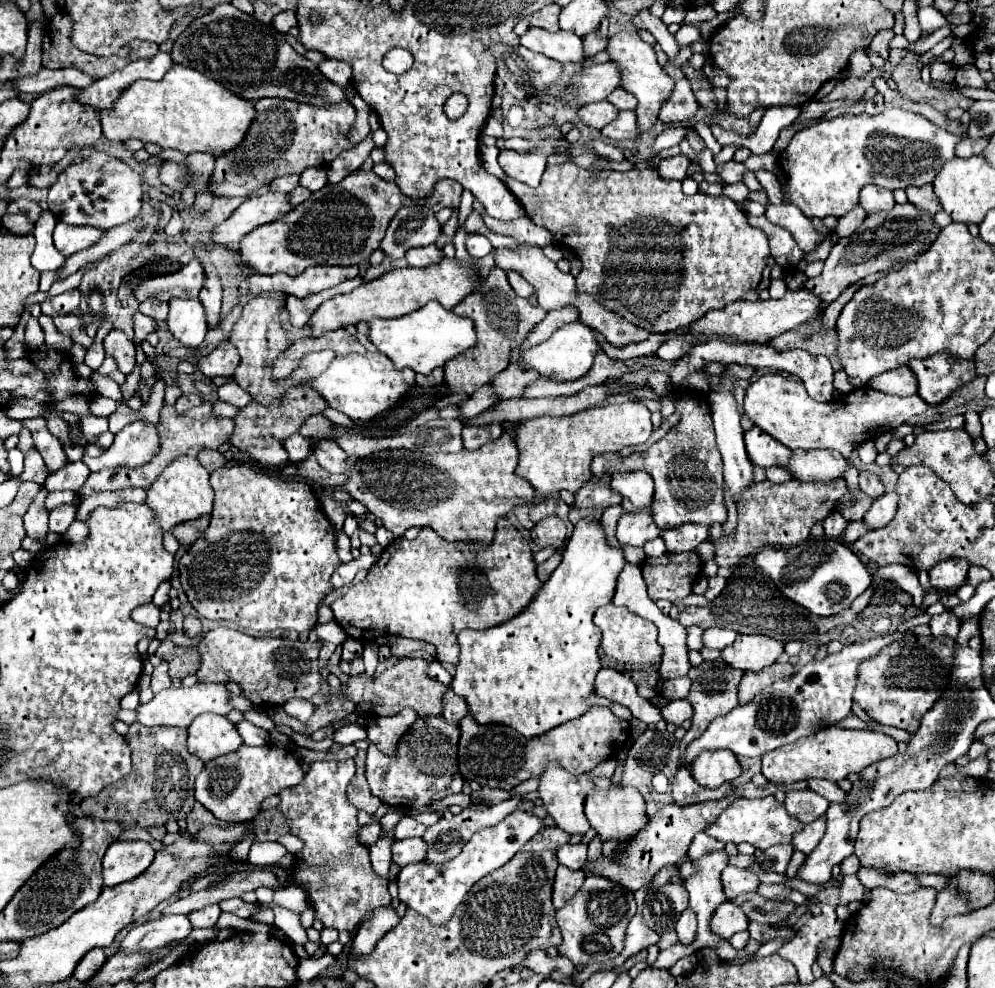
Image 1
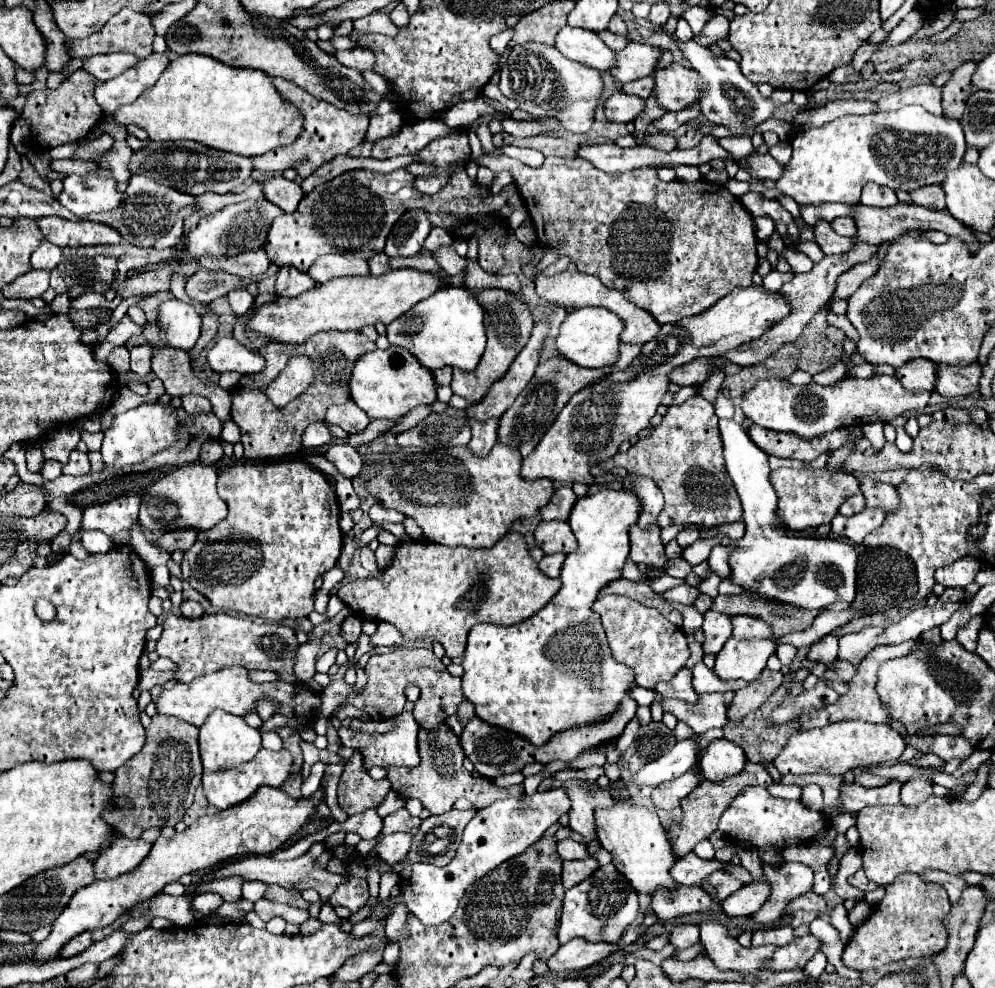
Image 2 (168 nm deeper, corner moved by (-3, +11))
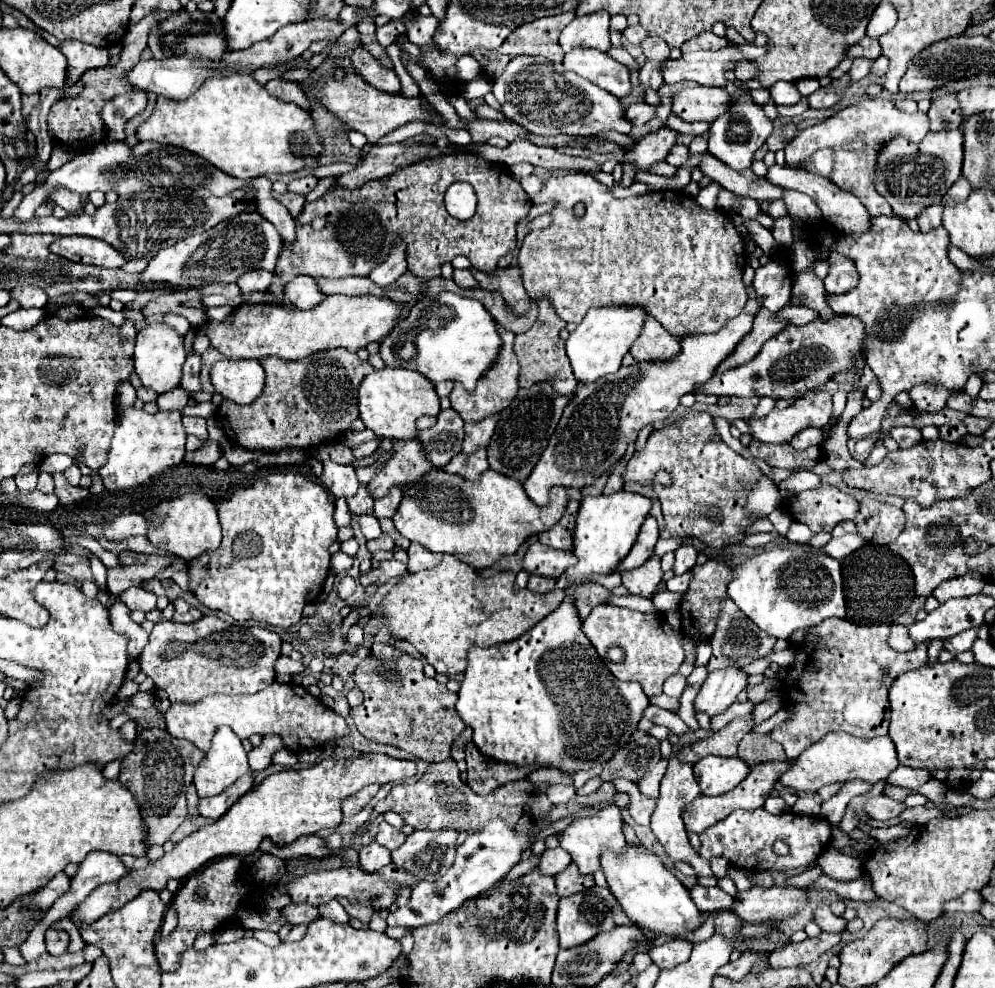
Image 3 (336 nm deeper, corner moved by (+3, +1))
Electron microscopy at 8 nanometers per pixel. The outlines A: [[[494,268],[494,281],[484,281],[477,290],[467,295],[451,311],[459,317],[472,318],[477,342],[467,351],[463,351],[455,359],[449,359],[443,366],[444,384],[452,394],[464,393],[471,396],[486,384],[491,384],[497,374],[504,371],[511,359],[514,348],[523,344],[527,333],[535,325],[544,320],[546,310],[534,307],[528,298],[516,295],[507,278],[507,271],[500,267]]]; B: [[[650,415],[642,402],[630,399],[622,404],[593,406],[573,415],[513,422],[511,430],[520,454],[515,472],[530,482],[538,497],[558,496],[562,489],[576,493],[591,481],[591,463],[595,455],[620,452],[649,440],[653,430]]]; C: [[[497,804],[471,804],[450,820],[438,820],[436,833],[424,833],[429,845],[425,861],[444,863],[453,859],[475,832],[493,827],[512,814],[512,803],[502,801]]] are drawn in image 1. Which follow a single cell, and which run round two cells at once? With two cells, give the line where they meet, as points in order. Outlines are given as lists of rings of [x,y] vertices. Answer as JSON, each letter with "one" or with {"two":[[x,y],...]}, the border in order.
{"A":"one","B":"one","C":"one"}

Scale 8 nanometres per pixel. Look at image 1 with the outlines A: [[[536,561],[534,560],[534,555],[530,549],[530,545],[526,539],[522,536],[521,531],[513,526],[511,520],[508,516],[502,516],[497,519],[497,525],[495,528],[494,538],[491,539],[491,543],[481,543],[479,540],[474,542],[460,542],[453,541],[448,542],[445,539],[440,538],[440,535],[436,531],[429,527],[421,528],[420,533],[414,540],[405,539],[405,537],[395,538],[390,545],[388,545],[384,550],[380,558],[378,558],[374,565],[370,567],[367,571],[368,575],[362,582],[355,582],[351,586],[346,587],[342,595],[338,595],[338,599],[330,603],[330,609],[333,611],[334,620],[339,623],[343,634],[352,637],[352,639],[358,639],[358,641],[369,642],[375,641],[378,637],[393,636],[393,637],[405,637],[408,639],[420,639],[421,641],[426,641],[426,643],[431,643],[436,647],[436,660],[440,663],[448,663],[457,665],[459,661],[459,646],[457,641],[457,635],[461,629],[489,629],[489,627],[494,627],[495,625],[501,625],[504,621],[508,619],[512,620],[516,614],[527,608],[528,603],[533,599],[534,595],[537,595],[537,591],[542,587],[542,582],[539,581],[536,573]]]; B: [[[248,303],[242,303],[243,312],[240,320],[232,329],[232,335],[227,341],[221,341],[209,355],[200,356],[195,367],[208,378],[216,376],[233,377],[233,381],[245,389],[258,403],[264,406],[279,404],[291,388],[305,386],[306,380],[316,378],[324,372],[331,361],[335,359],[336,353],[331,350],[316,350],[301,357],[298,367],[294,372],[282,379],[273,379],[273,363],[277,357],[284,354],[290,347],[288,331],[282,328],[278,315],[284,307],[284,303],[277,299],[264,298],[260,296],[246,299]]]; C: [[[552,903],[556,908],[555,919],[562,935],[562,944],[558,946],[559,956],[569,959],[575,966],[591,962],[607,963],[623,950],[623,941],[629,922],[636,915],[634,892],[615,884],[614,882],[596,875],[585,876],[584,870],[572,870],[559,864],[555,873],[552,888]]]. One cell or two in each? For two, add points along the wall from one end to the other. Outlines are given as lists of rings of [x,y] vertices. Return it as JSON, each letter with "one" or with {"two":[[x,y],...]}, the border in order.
{"A":"one","B":{"two":[[229,337],[240,359],[233,376]]},"C":{"two":[[585,876],[581,887],[556,910]]}}

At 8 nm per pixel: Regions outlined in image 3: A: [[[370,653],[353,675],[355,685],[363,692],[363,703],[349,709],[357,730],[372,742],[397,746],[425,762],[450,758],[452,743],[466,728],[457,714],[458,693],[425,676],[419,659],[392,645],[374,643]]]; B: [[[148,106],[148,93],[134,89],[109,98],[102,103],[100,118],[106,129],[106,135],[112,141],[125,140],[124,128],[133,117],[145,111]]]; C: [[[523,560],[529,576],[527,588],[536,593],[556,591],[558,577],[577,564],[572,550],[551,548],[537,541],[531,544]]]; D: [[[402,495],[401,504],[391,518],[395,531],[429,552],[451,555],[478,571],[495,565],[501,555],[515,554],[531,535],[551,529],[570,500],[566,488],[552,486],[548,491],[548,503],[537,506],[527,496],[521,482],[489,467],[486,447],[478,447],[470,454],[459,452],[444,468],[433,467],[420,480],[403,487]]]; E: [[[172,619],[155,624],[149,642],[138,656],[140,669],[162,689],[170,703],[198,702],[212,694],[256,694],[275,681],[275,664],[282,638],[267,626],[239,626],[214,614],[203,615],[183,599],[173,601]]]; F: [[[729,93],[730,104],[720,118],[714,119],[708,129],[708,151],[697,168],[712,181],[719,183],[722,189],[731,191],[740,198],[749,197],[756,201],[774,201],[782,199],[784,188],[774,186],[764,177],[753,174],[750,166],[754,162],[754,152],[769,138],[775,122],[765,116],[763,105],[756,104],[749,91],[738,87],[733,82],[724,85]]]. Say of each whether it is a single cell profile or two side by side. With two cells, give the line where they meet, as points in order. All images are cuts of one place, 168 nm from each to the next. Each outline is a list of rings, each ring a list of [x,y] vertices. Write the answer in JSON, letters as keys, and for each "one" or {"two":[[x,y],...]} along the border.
{"A":"one","B":"one","C":{"two":[[530,574],[537,573],[539,575],[557,577]]},"D":{"two":[[443,468],[472,480],[489,468]]},"E":{"two":[[203,615],[192,622],[171,621]]},"F":{"two":[[708,150],[715,157],[735,169],[749,168]]}}

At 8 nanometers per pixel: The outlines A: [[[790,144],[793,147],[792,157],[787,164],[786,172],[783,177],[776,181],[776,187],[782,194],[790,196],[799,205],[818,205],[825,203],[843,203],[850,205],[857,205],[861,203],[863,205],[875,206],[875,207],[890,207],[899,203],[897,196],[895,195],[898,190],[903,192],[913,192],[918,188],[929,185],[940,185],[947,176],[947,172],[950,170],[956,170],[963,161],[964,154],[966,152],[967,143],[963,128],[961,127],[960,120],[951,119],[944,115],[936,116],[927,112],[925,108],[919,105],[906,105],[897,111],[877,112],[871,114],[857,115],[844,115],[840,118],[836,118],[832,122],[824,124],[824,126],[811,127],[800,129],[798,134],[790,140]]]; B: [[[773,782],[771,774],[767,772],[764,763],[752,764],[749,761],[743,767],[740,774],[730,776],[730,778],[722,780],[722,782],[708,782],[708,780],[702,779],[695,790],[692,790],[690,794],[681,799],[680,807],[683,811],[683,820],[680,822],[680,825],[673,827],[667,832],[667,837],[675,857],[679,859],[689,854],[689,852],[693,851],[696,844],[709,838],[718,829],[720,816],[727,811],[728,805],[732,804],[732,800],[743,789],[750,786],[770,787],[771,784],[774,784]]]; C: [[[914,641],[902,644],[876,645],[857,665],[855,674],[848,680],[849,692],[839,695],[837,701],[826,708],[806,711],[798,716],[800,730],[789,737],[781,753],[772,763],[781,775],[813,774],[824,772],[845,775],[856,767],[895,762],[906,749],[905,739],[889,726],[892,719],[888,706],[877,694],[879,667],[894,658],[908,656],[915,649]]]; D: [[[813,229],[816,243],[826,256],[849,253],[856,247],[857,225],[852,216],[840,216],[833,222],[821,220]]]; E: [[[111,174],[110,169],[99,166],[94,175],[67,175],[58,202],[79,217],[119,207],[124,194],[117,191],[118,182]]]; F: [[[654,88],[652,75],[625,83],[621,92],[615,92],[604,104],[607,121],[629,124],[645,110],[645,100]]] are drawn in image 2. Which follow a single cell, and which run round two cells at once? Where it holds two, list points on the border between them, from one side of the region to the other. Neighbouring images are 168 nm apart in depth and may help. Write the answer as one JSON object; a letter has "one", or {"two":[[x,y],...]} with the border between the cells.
{"A":{"two":[[895,192],[886,185],[869,181],[860,192],[860,202]]},"B":"one","C":{"two":[[887,723],[872,723],[859,718],[842,719],[827,725],[800,729]]},"D":{"two":[[830,222],[830,227],[836,233],[855,239]]},"E":"one","F":{"two":[[622,90],[624,93],[637,95],[645,99]]}}

